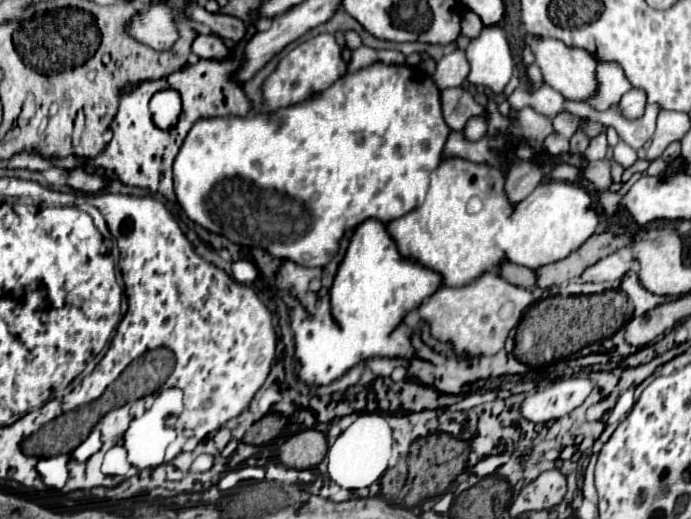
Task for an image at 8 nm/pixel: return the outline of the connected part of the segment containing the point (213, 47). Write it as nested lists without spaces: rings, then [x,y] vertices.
[[[198,33],[192,41],[192,53],[200,59],[224,59],[228,57],[228,47],[216,35]]]

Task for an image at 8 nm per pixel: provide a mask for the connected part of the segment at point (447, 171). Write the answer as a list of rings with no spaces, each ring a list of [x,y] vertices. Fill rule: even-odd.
[[[444,159],[430,173],[430,189],[422,205],[410,213],[386,223],[388,235],[396,241],[402,257],[440,273],[442,285],[466,285],[472,277],[488,269],[496,269],[504,261],[504,251],[498,245],[498,233],[504,221],[512,215],[512,205],[504,201],[504,175],[500,169],[486,163],[464,159]],[[478,197],[482,209],[468,213],[466,203]]]

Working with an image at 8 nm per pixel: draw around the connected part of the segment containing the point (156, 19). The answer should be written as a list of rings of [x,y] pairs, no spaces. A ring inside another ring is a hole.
[[[164,1],[152,3],[146,11],[138,13],[132,19],[130,33],[136,37],[136,41],[150,45],[152,49],[164,51],[170,49],[176,43],[176,27],[174,27],[174,15],[180,13],[176,5],[168,5]]]

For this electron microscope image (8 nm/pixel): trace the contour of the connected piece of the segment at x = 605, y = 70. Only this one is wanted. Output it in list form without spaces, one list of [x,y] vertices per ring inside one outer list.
[[[598,61],[596,81],[598,87],[594,95],[586,101],[596,111],[606,111],[608,107],[618,105],[620,97],[632,89],[630,81],[626,79],[622,67],[616,61]]]

